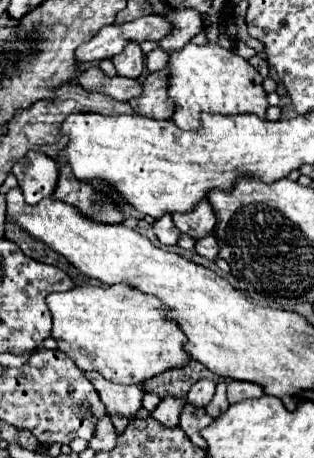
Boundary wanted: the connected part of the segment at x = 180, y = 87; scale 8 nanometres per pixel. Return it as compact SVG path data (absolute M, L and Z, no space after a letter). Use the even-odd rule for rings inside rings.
M187 44L181 52L173 52L167 64L169 70L169 96L175 100L175 114L173 114L173 122L181 128L181 130L199 130L199 116L203 112L207 114L223 114L223 116L231 116L231 114L255 114L261 120L267 120L267 92L263 90L263 76L241 56L233 54L231 50L225 50L217 44L205 44L205 46L195 46L195 44Z

